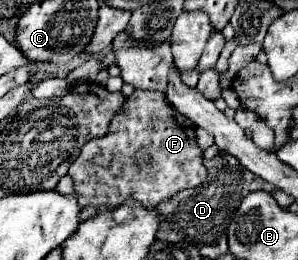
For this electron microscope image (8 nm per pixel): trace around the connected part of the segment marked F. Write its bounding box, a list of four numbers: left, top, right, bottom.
[70,89,206,209]

